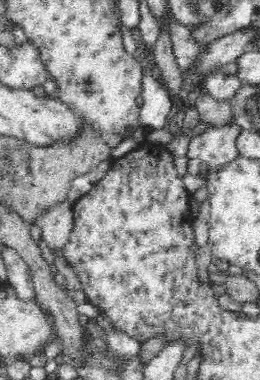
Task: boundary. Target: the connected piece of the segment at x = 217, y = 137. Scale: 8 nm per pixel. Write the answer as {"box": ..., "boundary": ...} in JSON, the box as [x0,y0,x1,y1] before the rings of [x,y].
{"box":[185,124,239,173],"boundary":[[[236,124],[210,127],[189,142],[185,158],[199,158],[204,173],[216,172],[224,166],[224,163],[230,162],[239,155],[235,146],[238,133],[239,127]]]}

